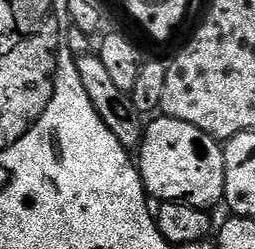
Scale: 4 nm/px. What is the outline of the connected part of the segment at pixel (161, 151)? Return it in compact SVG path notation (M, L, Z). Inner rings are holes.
M162 115L151 120L146 122L143 142L137 150L137 168L148 198L155 200L156 197L159 203L176 201L198 209L214 210L214 205L223 201L225 191L223 145L205 135L205 131L193 127L193 123L181 123L181 119Z

